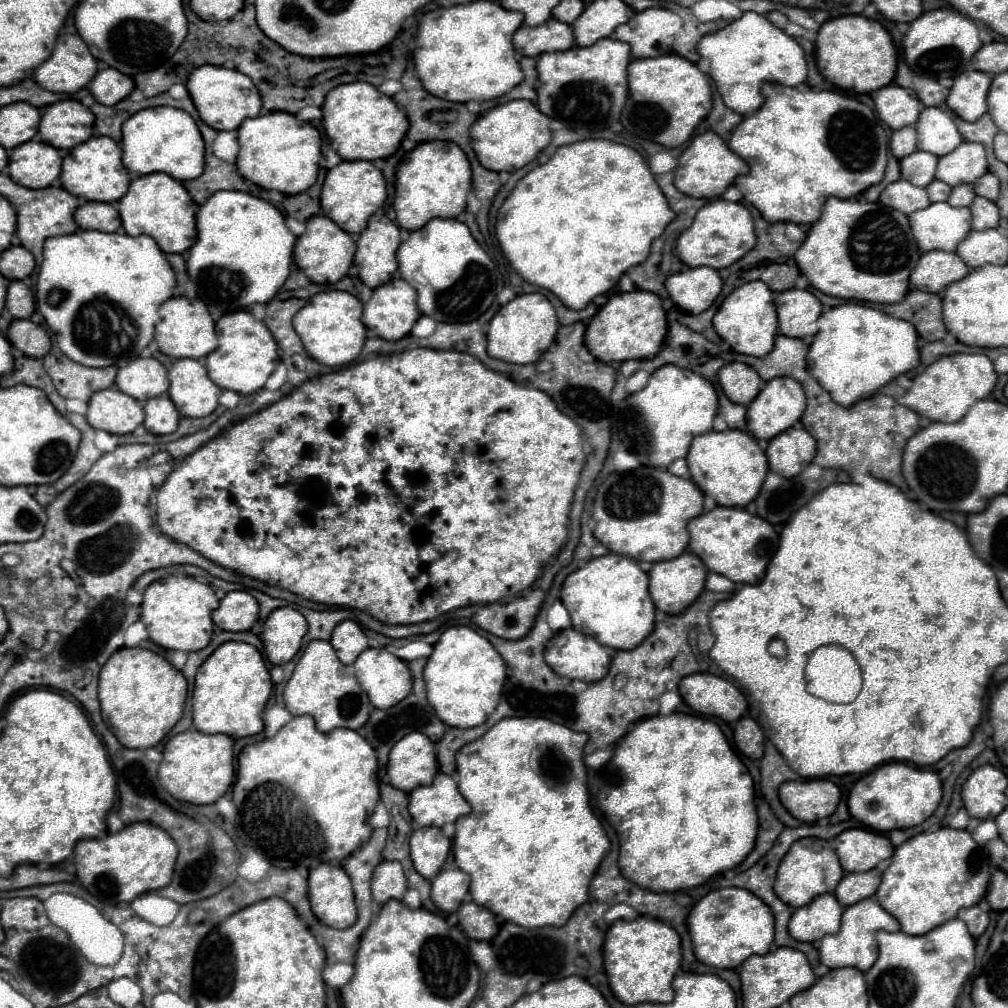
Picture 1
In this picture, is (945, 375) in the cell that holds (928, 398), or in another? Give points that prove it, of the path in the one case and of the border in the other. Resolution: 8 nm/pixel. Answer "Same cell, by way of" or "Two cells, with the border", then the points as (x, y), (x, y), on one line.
Same cell, by way of (948, 382)

